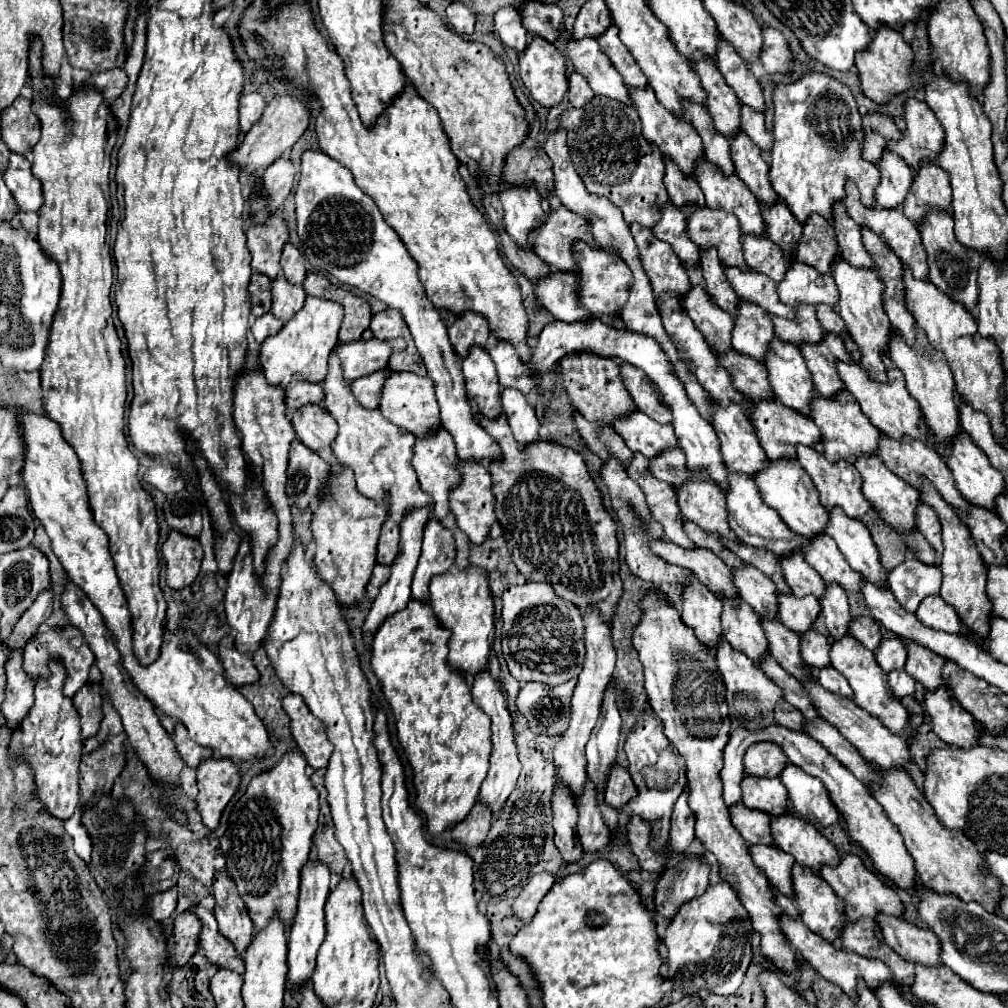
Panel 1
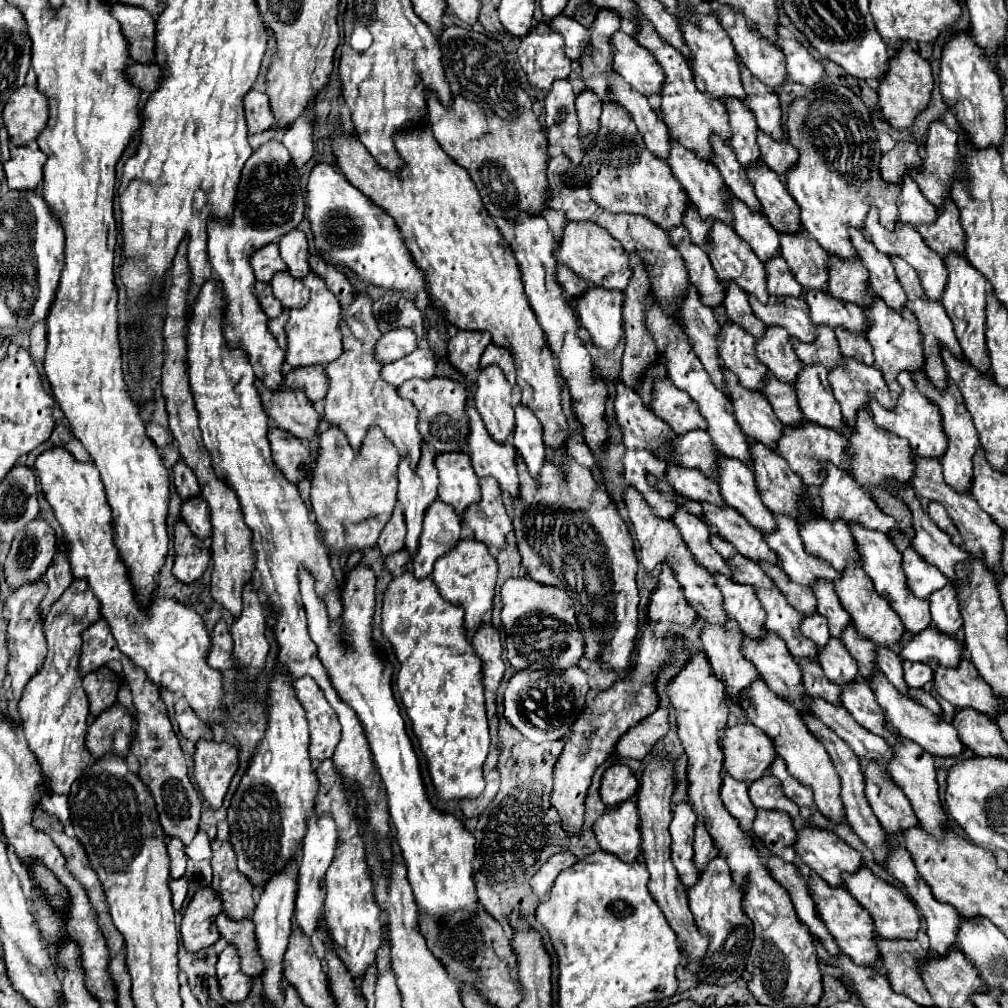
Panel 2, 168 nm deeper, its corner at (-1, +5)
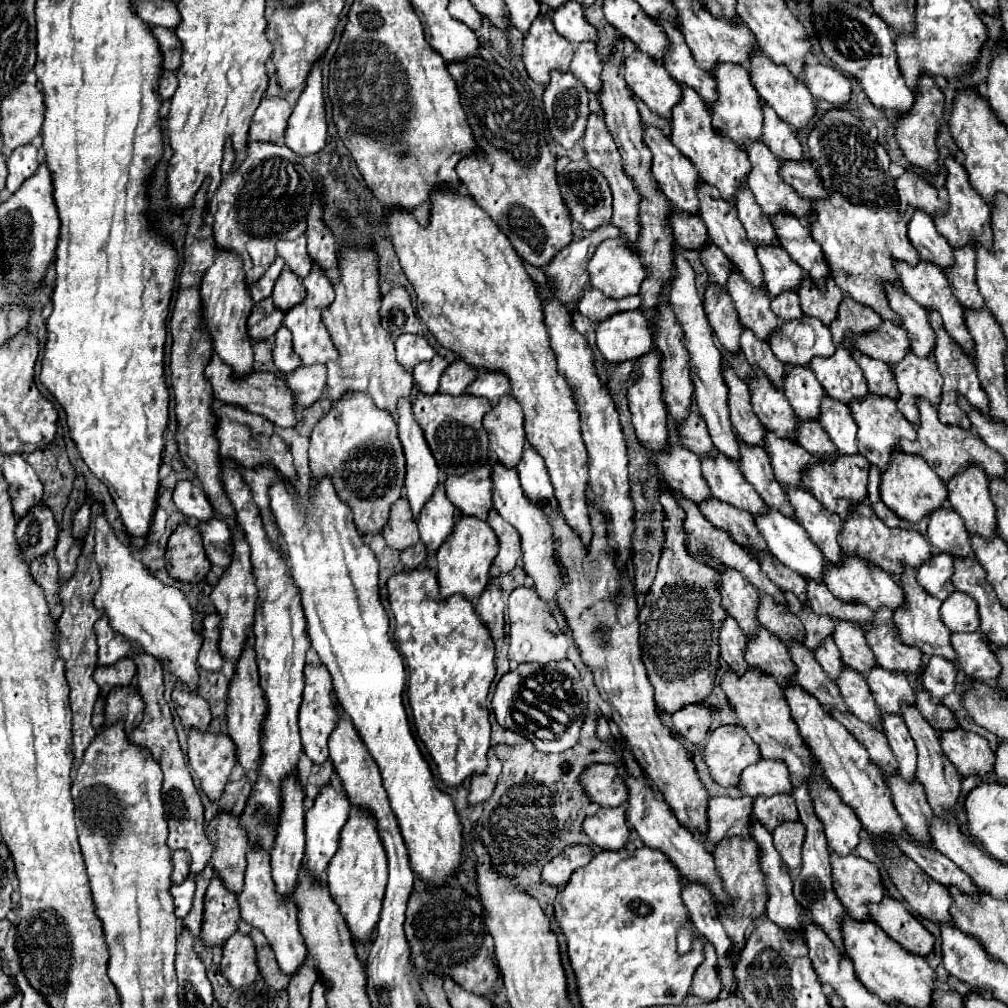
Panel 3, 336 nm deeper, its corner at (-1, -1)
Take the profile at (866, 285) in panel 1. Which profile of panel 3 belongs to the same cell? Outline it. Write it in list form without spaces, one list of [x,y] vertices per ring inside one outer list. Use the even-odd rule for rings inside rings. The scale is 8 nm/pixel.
[[[911,349],[905,353],[905,357],[897,363],[889,365],[895,383],[899,389],[897,397],[897,409],[917,425],[917,407],[915,407],[915,397],[925,397],[931,401],[931,405],[937,407],[939,397],[941,397],[941,387],[943,387],[943,377],[937,369],[935,359],[929,357],[917,357]]]

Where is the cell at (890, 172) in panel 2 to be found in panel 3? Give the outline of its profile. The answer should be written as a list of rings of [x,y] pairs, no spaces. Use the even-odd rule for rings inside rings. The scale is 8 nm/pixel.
[[[907,169],[901,177],[897,177],[895,191],[897,191],[897,197],[901,199],[903,209],[907,205],[911,205],[911,207],[923,209],[929,215],[935,215],[945,209],[945,203],[941,203],[941,199],[939,199],[939,191],[933,185],[929,185],[913,169]]]

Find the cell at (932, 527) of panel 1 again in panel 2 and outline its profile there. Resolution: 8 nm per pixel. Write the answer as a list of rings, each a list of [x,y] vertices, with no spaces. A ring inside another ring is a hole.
[[[929,503],[927,513],[929,513],[931,521],[933,521],[933,523],[935,523],[935,525],[937,525],[941,531],[945,531],[945,533],[951,537],[951,541],[953,541],[955,545],[963,545],[961,535],[957,533],[957,527],[953,525],[953,521],[951,521],[949,513],[945,511],[945,507],[943,507],[941,503]]]

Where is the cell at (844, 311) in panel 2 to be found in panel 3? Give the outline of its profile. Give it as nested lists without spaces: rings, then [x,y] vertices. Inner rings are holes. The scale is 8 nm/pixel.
[[[885,319],[877,329],[859,335],[845,331],[845,341],[853,343],[861,353],[885,363],[895,363],[897,359],[901,359],[905,349],[909,349],[905,329],[889,319]]]

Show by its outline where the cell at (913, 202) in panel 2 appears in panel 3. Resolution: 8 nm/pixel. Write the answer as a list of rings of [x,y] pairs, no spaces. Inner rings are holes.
[[[915,209],[909,221],[909,241],[925,261],[931,261],[939,267],[949,263],[949,251],[953,251],[953,247],[943,235],[937,233],[933,219],[921,209]]]

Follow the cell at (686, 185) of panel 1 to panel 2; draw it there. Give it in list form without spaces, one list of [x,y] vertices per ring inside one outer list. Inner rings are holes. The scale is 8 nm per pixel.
[[[691,205],[683,217],[683,225],[689,229],[691,233],[691,239],[695,245],[703,247],[705,249],[705,237],[709,235],[709,225],[713,225],[711,219],[701,219],[697,209]]]

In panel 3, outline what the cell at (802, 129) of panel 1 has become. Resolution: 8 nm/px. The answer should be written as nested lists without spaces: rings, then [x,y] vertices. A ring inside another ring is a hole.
[[[829,109],[821,113],[817,119],[813,119],[807,147],[813,159],[813,165],[817,167],[817,173],[821,177],[821,183],[825,191],[829,193],[825,199],[813,199],[809,217],[813,219],[809,223],[811,237],[821,245],[825,261],[829,263],[831,275],[835,283],[841,287],[845,295],[851,295],[859,303],[867,303],[873,307],[883,319],[893,319],[893,323],[901,325],[901,319],[895,311],[891,311],[887,297],[883,289],[879,287],[879,281],[893,281],[899,283],[897,273],[893,269],[891,257],[909,261],[911,265],[919,261],[917,251],[913,251],[913,245],[909,245],[907,237],[907,223],[911,213],[901,213],[899,201],[895,195],[895,181],[889,175],[889,155],[885,147],[877,141],[871,141],[869,129],[863,125],[859,117],[855,117],[849,109]]]

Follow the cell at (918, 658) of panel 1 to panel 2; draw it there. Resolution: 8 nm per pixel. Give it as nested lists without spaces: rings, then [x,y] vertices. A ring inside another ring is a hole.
[[[967,659],[959,667],[937,667],[933,685],[937,693],[959,709],[975,709],[989,719],[1005,711],[1005,705],[993,695],[991,687],[981,679],[975,665]]]

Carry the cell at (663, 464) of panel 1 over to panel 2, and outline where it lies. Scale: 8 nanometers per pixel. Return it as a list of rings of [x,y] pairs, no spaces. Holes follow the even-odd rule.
[[[669,465],[669,469],[667,469],[667,481],[683,497],[689,497],[693,501],[713,503],[713,505],[719,505],[719,507],[725,505],[725,501],[721,499],[717,481],[707,479],[699,469],[685,469],[685,467]]]

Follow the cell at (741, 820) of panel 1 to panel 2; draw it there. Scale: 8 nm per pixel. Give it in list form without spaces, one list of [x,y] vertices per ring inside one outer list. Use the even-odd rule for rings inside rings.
[[[757,811],[753,831],[757,833],[757,837],[761,837],[761,841],[773,855],[777,855],[789,863],[795,861],[797,855],[791,847],[793,847],[793,841],[797,839],[797,831],[795,831],[793,819],[787,813]]]

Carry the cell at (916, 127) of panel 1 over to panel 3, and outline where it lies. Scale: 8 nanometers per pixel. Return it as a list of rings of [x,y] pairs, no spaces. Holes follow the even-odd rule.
[[[947,157],[945,159],[945,169],[947,169],[947,179],[945,179],[945,189],[949,193],[949,205],[943,213],[935,215],[935,227],[937,231],[953,245],[953,247],[963,247],[967,243],[985,243],[985,247],[989,247],[991,243],[991,209],[989,205],[983,201],[983,197],[977,193],[977,189],[971,187],[967,173],[963,169],[963,165],[955,159],[955,157]]]

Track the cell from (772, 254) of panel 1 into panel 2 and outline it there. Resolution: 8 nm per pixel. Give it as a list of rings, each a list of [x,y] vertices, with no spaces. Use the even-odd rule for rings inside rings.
[[[783,257],[769,259],[765,263],[769,295],[773,297],[801,297],[801,285],[791,275]]]

